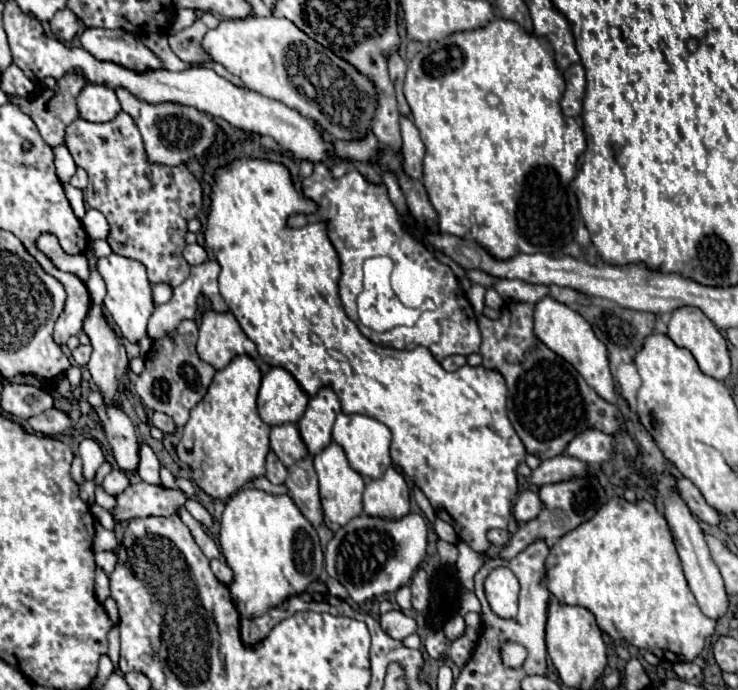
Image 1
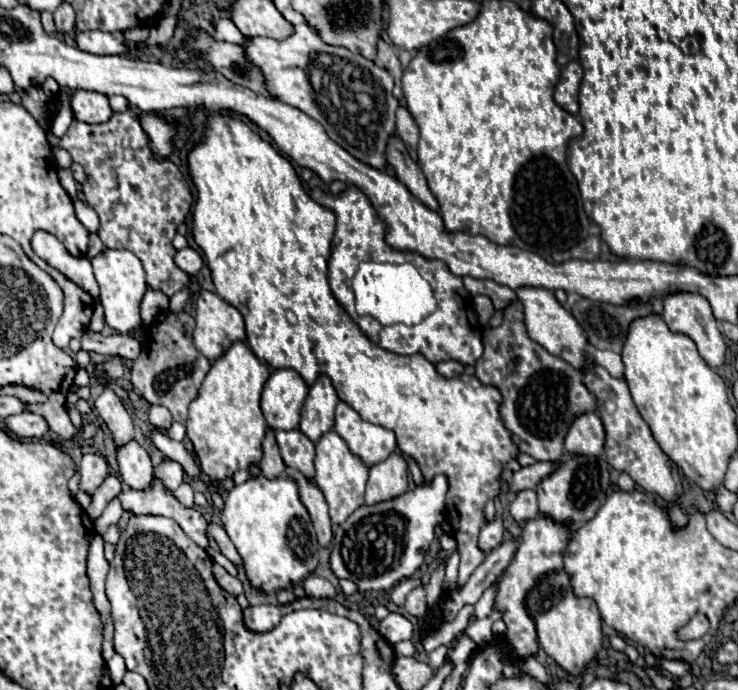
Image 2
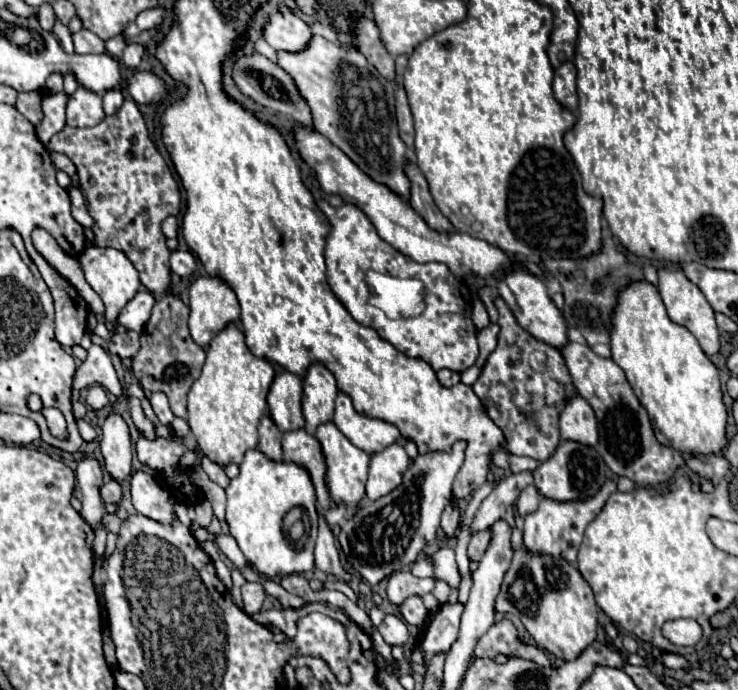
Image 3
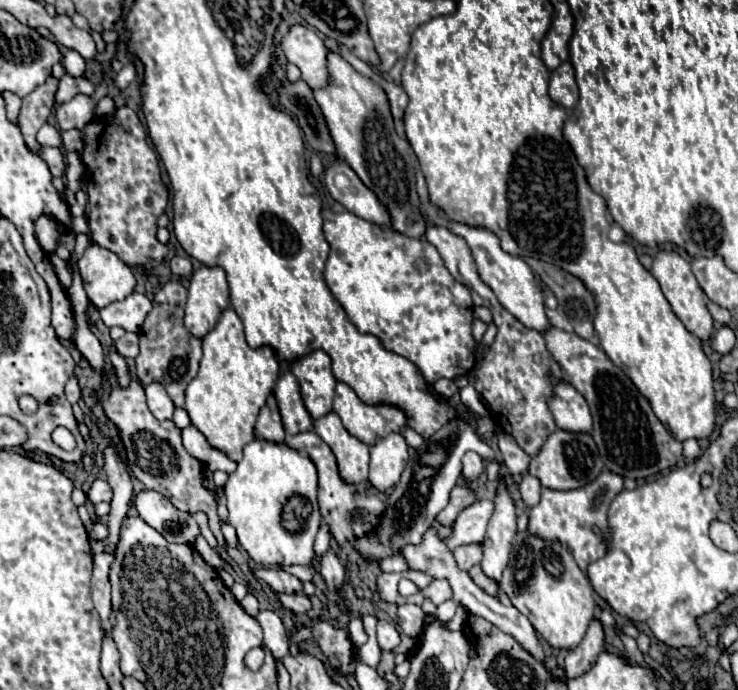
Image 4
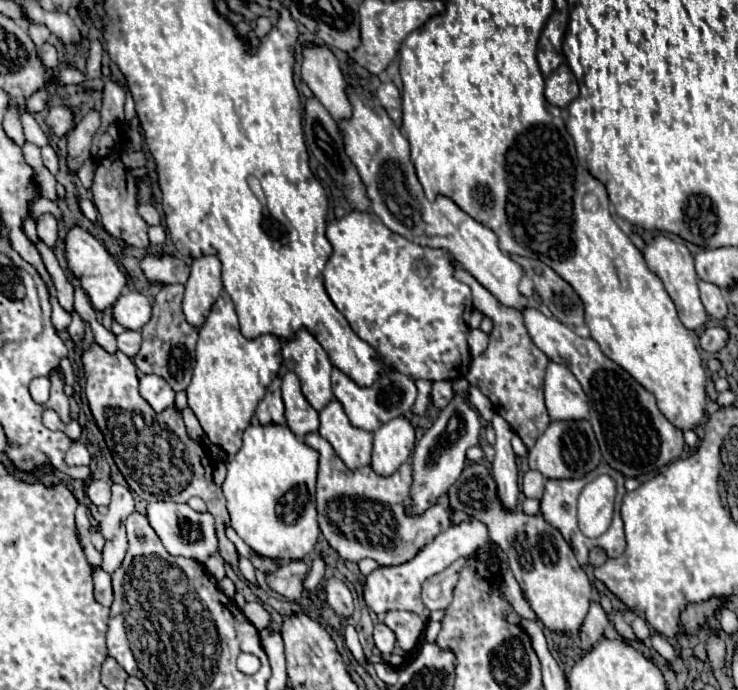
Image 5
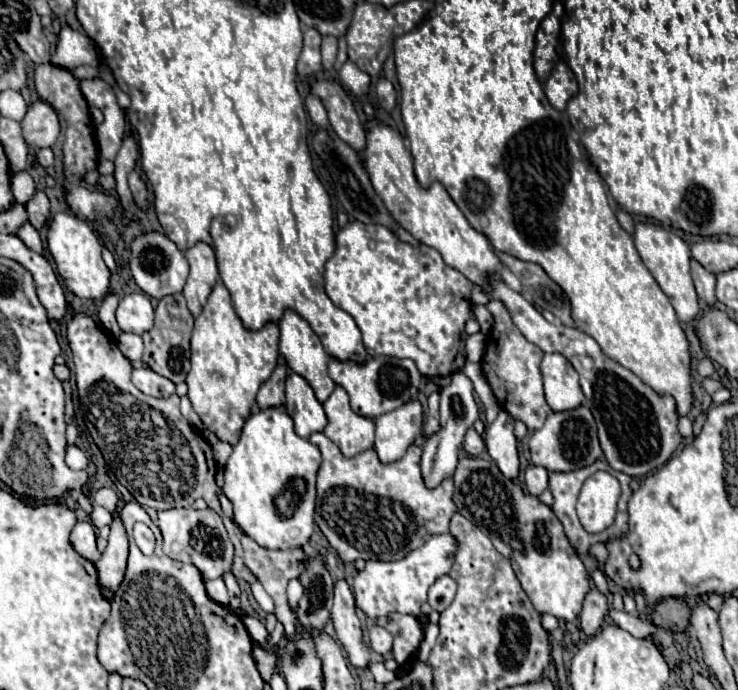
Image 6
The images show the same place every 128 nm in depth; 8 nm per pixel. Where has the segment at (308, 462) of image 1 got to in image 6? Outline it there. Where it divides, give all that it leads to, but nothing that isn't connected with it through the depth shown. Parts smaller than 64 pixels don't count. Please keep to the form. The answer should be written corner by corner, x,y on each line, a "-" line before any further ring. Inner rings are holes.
338,580
334,586
334,608
332,608
332,624
336,634
348,652
350,664
356,670
368,670
370,666
370,650
362,636
362,626
356,616
354,596
346,580

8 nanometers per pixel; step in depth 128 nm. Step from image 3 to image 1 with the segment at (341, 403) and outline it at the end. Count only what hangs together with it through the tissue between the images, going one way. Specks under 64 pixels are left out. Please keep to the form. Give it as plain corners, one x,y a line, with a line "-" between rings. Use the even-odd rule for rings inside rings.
340,412
334,422
334,428
332,428
332,440
344,448
350,466
366,478
380,478
384,474
384,470
388,466
392,466
392,458
390,458
392,432
378,420
372,420
362,414

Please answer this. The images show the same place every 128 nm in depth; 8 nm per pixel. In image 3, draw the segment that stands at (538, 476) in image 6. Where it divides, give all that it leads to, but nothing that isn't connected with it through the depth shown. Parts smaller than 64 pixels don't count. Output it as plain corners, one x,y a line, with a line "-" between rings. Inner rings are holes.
528,486
520,492
516,506
518,506
518,512
524,516
524,514
534,512
538,508
538,502
540,502
540,492
534,486

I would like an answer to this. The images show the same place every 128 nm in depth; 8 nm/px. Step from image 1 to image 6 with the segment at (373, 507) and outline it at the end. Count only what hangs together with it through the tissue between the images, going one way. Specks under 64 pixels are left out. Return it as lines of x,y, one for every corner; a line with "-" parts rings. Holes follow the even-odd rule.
408,400
400,408
374,418
376,442
374,448
382,462
394,462
402,458
416,436
422,432
422,404

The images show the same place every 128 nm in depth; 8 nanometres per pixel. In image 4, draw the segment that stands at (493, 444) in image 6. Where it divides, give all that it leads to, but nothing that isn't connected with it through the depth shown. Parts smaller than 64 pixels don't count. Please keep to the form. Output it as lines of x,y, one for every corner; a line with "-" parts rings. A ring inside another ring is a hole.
500,464
498,472
498,488
494,498
494,512
488,522
488,532
482,542
484,558
482,558
482,570
486,576
500,582
502,570
508,564
510,544
516,534
516,508
506,484
506,464

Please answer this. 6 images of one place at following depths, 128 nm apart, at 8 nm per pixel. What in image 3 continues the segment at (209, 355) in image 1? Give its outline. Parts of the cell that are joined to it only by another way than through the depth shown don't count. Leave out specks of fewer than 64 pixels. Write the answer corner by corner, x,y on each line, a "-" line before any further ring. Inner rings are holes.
200,276
190,286
188,328
194,342
206,348
228,322
238,322
240,306
234,290
214,276

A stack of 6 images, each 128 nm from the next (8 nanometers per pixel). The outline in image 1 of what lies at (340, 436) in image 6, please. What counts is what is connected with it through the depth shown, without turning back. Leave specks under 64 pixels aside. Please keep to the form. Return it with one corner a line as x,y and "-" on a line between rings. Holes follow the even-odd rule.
330,442
320,454
314,456
314,468
316,468
316,472
320,472
318,482
320,482
320,498
322,498
322,508
324,508
324,524
336,532
348,520
362,514
364,478
362,478
362,474
352,470
344,448
336,442

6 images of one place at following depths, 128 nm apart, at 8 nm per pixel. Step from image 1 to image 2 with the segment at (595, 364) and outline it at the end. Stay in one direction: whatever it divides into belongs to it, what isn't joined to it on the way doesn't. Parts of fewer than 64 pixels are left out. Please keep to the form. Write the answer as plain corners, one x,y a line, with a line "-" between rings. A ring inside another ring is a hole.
518,288
516,298
524,306
524,324
534,342
544,346
550,354
560,356
562,360
566,360
578,370
582,370
588,362
592,362
592,358
584,352
584,346
588,342
584,330
574,320
574,316
558,304
554,292
544,292
544,288

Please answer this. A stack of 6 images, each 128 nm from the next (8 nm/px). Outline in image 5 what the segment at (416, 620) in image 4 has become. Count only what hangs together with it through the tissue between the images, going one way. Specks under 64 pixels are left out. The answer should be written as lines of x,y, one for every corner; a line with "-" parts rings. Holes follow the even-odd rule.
388,612
384,624
396,634
398,646
404,652
410,652
424,632
424,620
412,612

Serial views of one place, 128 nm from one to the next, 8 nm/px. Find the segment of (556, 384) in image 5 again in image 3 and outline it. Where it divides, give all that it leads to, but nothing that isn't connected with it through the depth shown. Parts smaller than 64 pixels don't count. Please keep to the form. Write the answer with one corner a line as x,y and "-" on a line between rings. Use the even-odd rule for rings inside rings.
578,394
566,402
560,414
560,436
564,440
576,440
588,446
598,442
598,428
592,406

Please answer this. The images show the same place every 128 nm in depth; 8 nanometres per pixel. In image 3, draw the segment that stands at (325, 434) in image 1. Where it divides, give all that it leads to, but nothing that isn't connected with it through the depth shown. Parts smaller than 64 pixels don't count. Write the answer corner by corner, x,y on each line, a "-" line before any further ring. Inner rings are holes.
312,362
302,382
302,410
306,418
306,432
314,434
322,422
330,422
334,416
334,400
338,394
336,378
324,364

